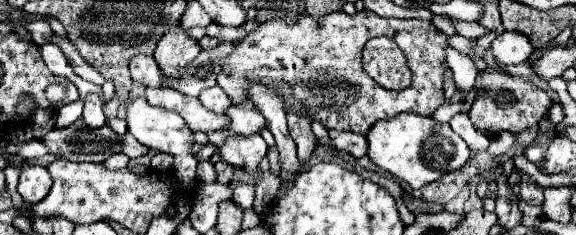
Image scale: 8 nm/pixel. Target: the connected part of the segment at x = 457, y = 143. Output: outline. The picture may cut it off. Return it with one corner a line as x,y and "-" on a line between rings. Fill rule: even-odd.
396,114
396,118
376,122
368,132
368,158
382,170
398,176
410,188
422,188
446,172
462,170
470,160
468,144
450,128
450,124
436,122
420,114

